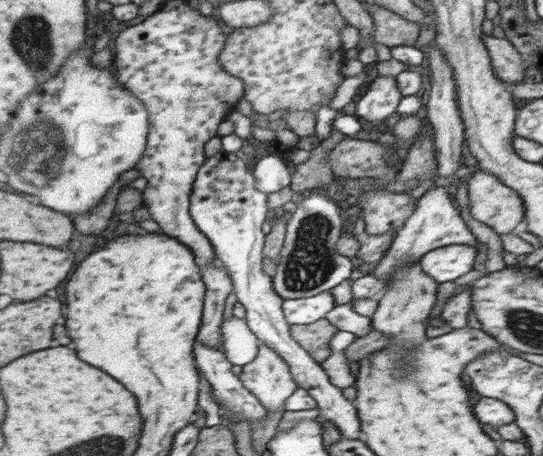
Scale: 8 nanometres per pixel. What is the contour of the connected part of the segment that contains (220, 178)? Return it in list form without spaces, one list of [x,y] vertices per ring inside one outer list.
[[[219,151],[213,157],[207,158],[204,164],[196,173],[193,182],[193,190],[190,196],[189,213],[194,224],[202,231],[206,238],[214,247],[214,253],[225,265],[229,277],[232,279],[234,293],[237,295],[239,303],[246,309],[246,323],[256,337],[268,345],[287,365],[289,366],[292,378],[298,383],[298,388],[305,389],[311,397],[315,399],[319,409],[319,417],[331,421],[342,437],[347,439],[357,439],[360,434],[360,420],[358,413],[352,403],[349,402],[339,388],[335,387],[328,378],[327,372],[318,364],[292,337],[290,334],[290,324],[284,318],[282,310],[283,298],[277,295],[272,285],[272,278],[262,266],[264,253],[263,229],[261,225],[267,219],[267,196],[257,189],[257,180],[254,173],[249,171],[245,161],[237,157],[233,152]]]

